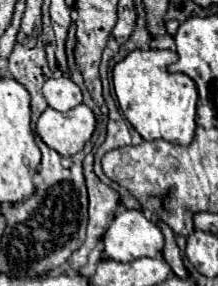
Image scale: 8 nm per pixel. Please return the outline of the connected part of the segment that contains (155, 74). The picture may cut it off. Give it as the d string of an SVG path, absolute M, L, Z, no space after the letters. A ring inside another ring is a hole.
M133 50L113 68L113 86L125 118L143 140L167 140L187 146L197 128L197 86L185 74L169 74L167 66L173 62L177 62L177 52L173 50Z

